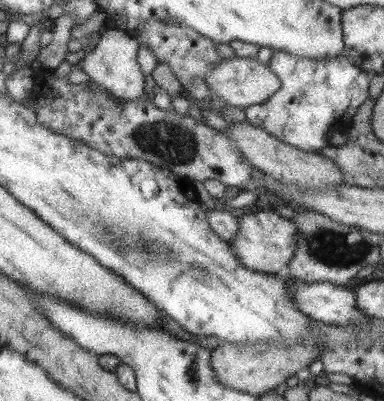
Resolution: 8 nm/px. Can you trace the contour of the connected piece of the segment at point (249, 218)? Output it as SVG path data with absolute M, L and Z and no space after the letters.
M273 211L243 214L238 219L239 230L227 242L228 247L232 250L232 255L250 271L282 275L296 249L299 233L297 233L295 225Z

